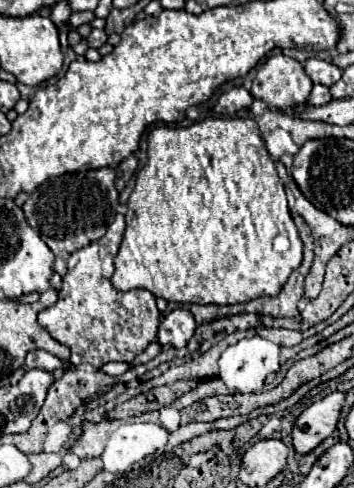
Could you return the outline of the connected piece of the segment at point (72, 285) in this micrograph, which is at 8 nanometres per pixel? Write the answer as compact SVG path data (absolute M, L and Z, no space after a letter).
M118 214L100 240L76 250L68 260L68 272L58 292L58 302L38 314L40 326L54 340L72 350L70 364L74 366L88 362L94 368L100 368L106 362L130 362L156 340L160 324L156 298L144 288L122 292L110 284L114 274L114 256L118 254L124 228L124 216Z

